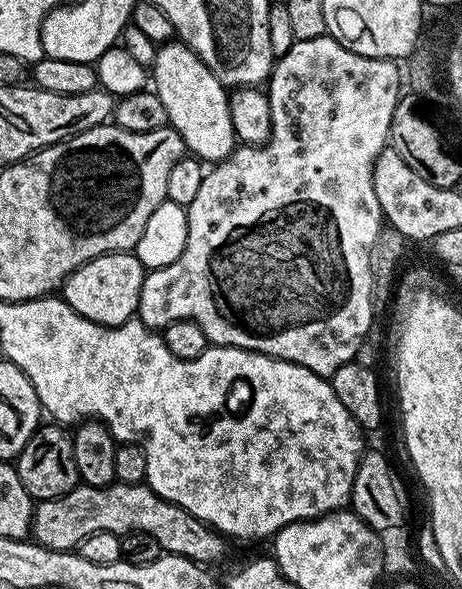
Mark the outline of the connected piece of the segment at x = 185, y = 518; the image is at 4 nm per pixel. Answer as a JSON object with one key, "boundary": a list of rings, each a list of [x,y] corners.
{"boundary":[[[80,483],[69,494],[52,500],[36,503],[35,517],[31,520],[34,543],[43,544],[58,552],[78,549],[79,543],[89,534],[112,532],[120,538],[128,532],[144,532],[157,538],[160,549],[172,556],[184,556],[200,566],[210,565],[210,560],[219,560],[228,541],[214,528],[189,514],[181,506],[157,495],[146,483],[111,484],[107,488],[94,488]]]}

